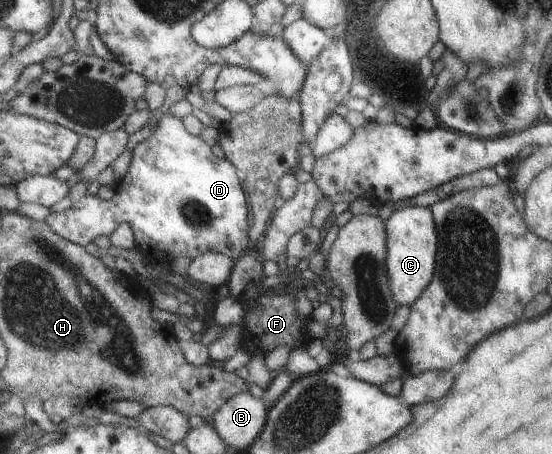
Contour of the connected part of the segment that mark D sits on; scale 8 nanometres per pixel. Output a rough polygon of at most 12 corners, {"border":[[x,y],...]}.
{"border":[[161,115],[109,201],[44,221],[83,247],[121,223],[145,255],[239,261],[237,169]]}

